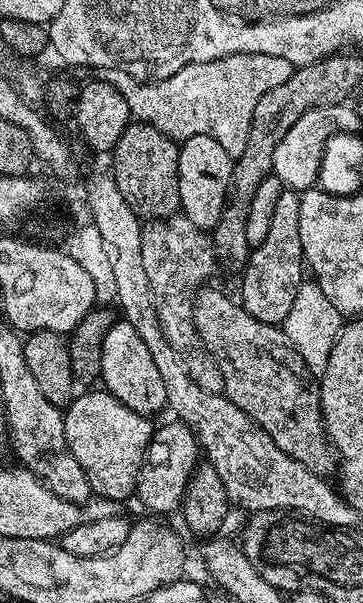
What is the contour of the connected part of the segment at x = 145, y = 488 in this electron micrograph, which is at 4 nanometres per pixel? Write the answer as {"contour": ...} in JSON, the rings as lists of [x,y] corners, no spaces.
{"contour":[[[172,419],[169,425],[164,425],[153,432],[148,449],[144,452],[144,465],[140,468],[140,478],[136,484],[135,496],[148,509],[156,513],[177,512],[178,502],[183,498],[188,480],[195,473],[201,460],[200,442],[192,428],[179,419]]]}

